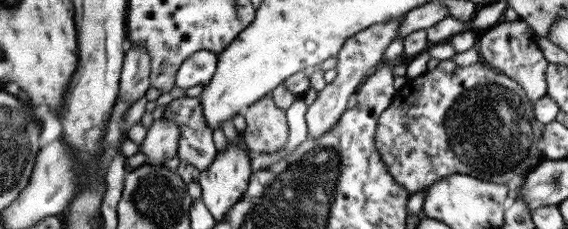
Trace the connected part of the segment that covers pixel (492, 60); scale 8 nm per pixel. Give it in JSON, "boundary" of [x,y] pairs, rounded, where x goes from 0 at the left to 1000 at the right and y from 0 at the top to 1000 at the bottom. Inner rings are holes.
{"boundary":[[[910,79],[903,92],[882,87],[879,100],[849,135],[836,201],[845,266],[905,349],[924,402],[926,424],[938,450],[961,415],[960,310],[963,262],[945,205],[945,157],[938,127]]]}

